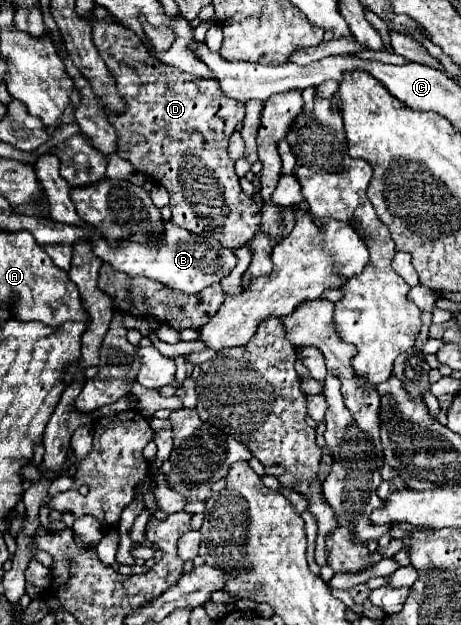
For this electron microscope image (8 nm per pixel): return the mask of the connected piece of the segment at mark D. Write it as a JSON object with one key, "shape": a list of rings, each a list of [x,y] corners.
{"shape":[[[95,19],[91,29],[93,43],[125,101],[121,113],[109,113],[103,99],[97,97],[99,109],[119,135],[117,155],[169,191],[171,219],[179,227],[215,235],[229,249],[251,241],[259,229],[259,207],[241,191],[227,149],[229,135],[245,117],[245,105],[227,97],[215,79],[195,79],[159,63],[121,23]]]}

